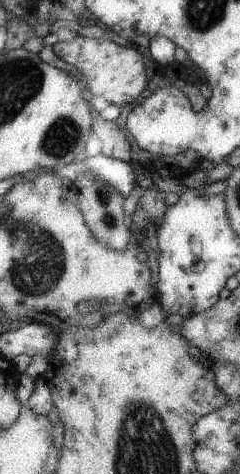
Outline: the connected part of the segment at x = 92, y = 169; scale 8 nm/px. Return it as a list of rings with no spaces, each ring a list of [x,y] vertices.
[[[102,154],[70,162],[52,172],[70,181],[73,181],[80,172],[90,172],[95,178],[109,183],[109,186],[112,186],[124,199],[128,197],[136,184],[134,170],[129,162],[107,158]]]

